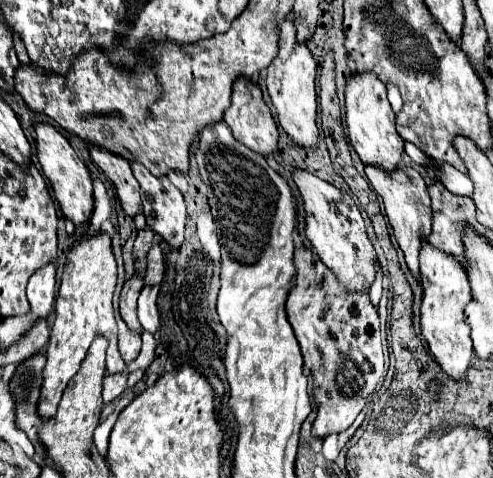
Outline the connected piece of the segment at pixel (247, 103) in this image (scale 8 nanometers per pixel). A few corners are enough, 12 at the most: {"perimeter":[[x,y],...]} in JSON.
{"perimeter":[[240,76],[224,122],[234,138],[268,156],[278,126],[260,86]]}

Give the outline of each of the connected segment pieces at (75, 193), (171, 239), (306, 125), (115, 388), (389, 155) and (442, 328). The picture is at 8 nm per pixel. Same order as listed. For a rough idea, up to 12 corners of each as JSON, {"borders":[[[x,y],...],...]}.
{"borders":[[[36,124],[36,156],[62,214],[82,226],[92,178],[66,136]],[[132,162],[148,226],[170,248],[184,240],[186,204],[166,176]],[[282,20],[266,86],[280,126],[318,144],[316,62]],[[124,374],[104,378],[102,398],[110,404],[128,388]],[[346,80],[346,128],[362,162],[398,168],[404,140],[384,82]],[[422,238],[422,336],[462,380],[474,356],[466,270]]]}

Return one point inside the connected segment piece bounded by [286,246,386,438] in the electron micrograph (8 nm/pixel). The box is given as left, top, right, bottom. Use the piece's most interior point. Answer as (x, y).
(339, 334)

